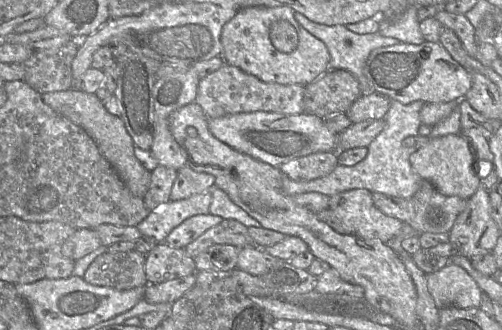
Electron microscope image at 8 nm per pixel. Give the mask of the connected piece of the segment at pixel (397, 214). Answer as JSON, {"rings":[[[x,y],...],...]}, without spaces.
{"rings":[[[422,180],[418,191],[410,198],[399,198],[383,193],[372,193],[375,206],[385,215],[399,219],[410,225],[417,234],[426,232],[449,233],[457,216],[464,210],[467,200],[458,196],[441,194],[429,181]]]}

